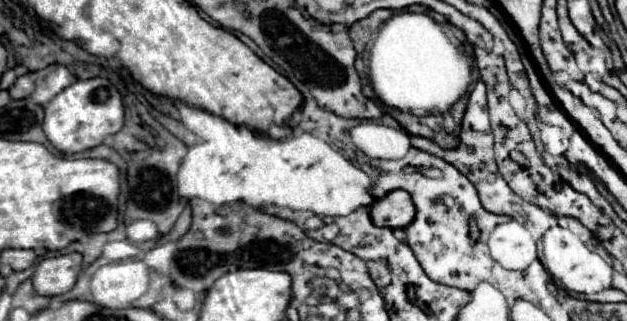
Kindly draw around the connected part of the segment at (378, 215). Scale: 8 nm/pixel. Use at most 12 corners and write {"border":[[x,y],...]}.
{"border":[[389,191],[369,205],[379,227],[403,229],[415,217],[407,191]]}

